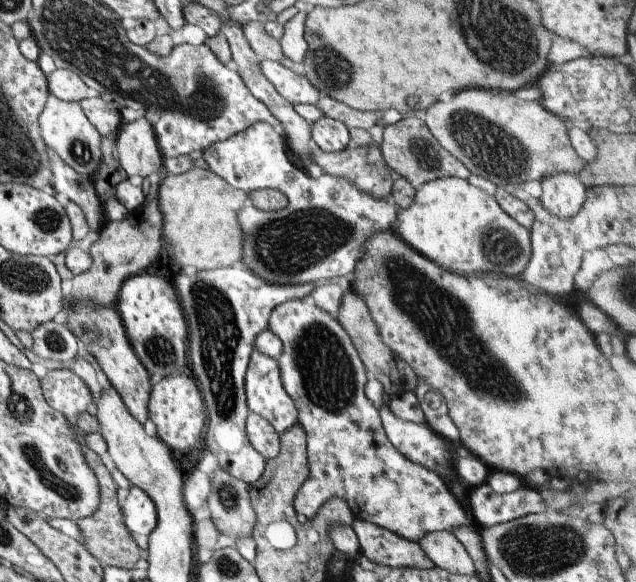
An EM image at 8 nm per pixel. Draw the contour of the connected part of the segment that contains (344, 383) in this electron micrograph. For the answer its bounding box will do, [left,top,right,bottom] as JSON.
[269,296,476,542]

